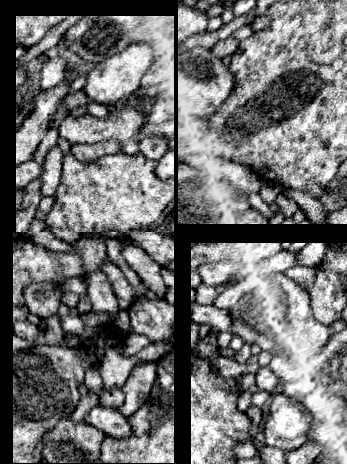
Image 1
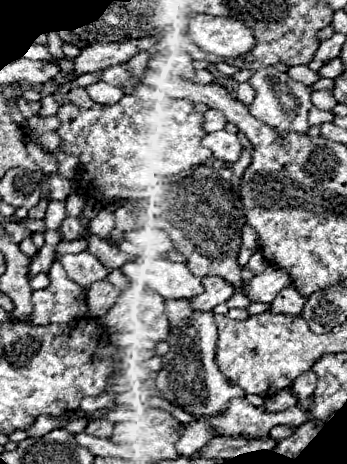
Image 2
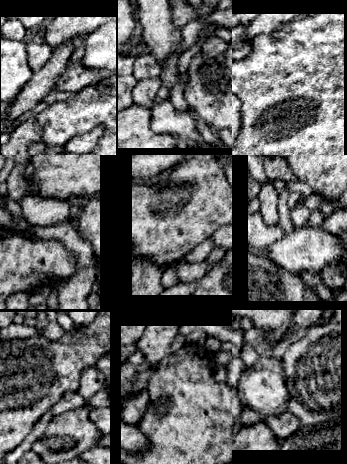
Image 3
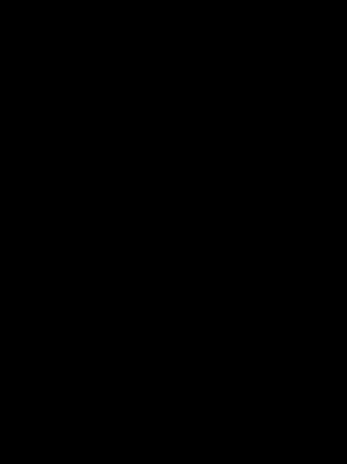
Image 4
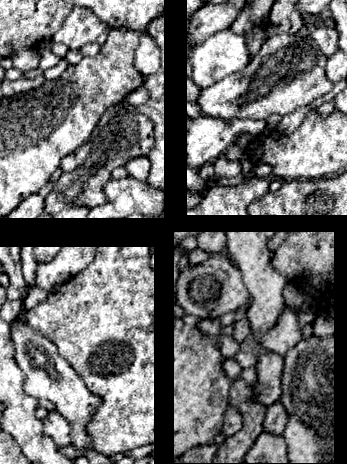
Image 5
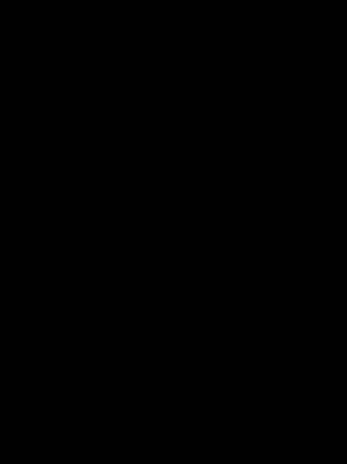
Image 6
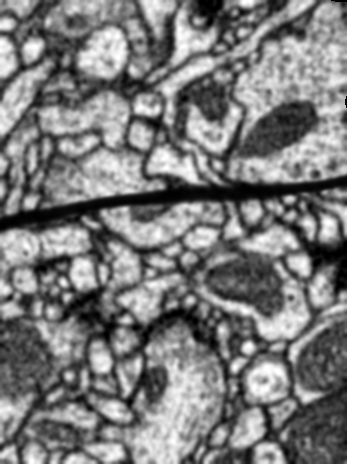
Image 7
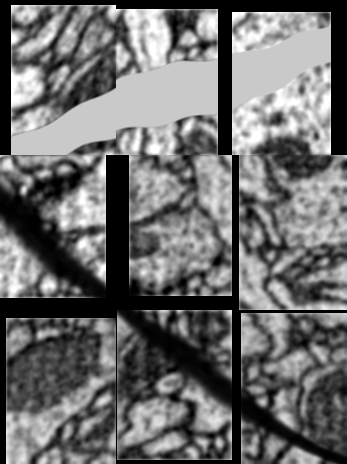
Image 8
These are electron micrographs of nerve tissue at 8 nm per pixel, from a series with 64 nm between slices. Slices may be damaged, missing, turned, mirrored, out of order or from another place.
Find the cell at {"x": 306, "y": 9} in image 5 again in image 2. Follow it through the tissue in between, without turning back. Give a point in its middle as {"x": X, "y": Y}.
{"x": 222, "y": 38}

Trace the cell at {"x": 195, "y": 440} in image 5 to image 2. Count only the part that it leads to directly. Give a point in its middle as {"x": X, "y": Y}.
{"x": 2, "y": 377}

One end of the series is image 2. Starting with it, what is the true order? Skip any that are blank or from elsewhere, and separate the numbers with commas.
2, 1, 7, 3, 8, 5

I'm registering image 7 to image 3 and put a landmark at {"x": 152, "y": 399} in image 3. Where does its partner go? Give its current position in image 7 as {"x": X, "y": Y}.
{"x": 149, "y": 371}

